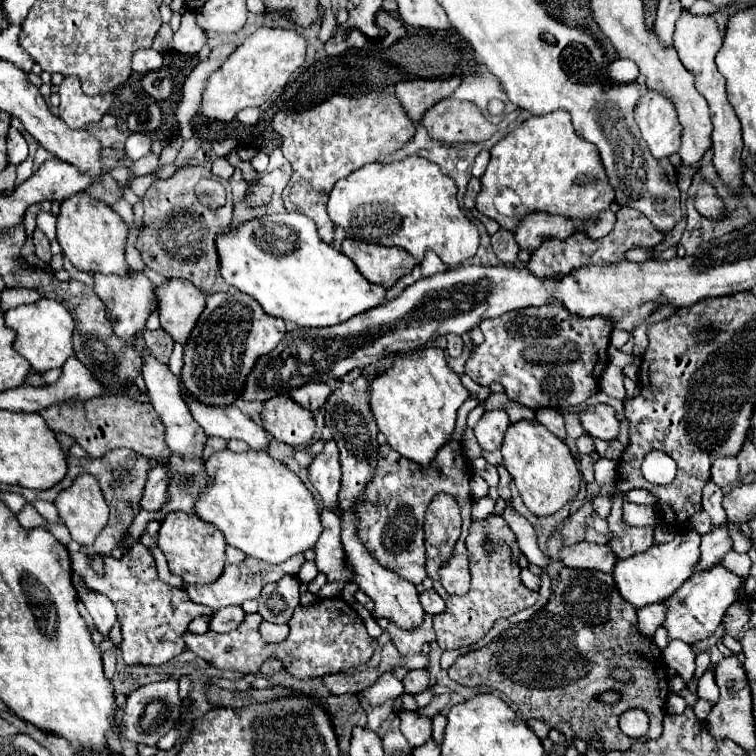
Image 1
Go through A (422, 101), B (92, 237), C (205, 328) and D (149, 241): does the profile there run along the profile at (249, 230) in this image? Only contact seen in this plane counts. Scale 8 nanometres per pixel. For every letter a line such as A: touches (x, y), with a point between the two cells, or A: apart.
A: apart
B: apart
C: touches (258, 303)
D: touches (217, 247)

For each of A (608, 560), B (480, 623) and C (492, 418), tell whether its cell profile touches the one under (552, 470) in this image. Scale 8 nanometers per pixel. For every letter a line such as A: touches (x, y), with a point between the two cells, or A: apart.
A: apart
B: apart
C: touches (503, 436)

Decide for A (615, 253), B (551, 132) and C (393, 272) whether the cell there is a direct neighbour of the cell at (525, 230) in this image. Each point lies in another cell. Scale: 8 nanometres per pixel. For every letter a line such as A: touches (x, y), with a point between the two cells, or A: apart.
A: touches (554, 236)
B: touches (544, 211)
C: apart

